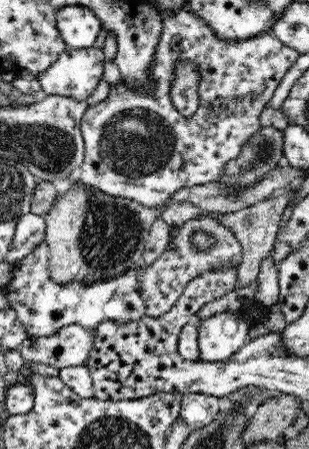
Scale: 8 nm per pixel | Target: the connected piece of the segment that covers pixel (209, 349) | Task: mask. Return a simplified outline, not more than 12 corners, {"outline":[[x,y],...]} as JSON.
{"outline":[[232,311],[197,323],[201,361],[224,362],[252,324]]}

